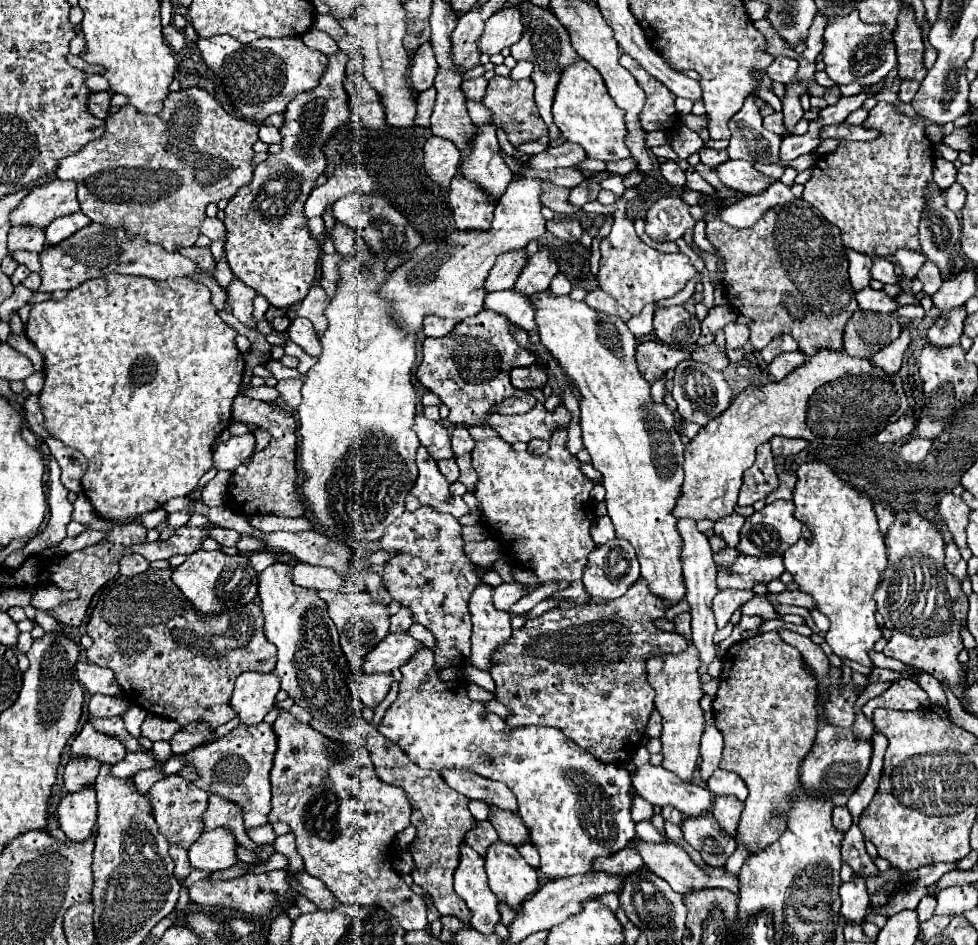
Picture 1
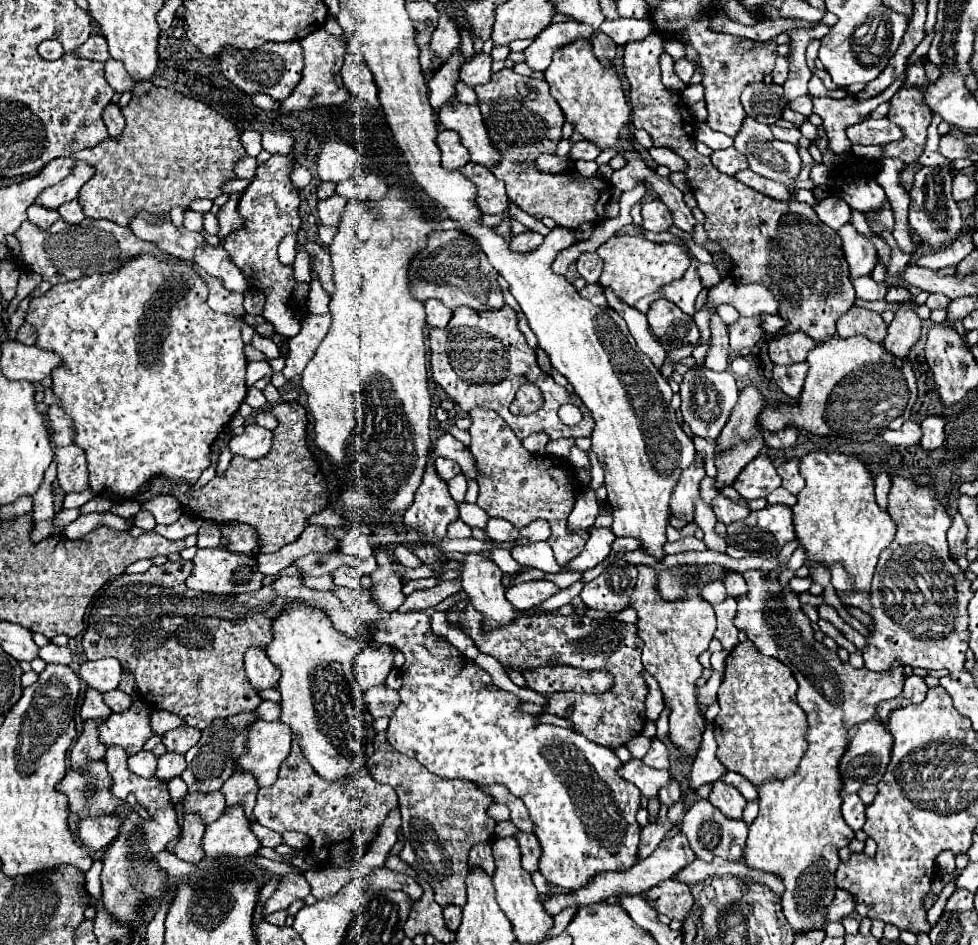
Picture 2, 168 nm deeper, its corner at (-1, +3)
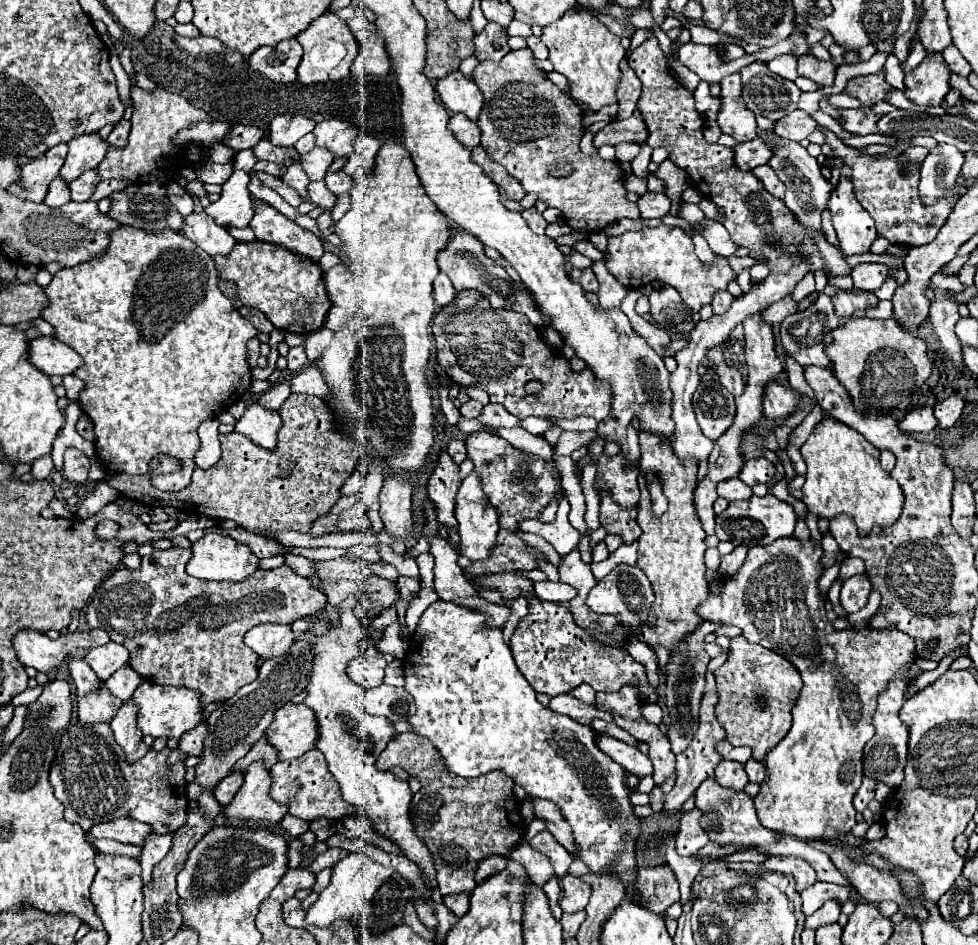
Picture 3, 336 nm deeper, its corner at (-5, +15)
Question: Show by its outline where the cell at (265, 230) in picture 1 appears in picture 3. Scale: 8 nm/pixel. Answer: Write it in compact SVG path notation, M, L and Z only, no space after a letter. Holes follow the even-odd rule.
M327 11L321 17L317 17L303 33L297 35L297 41L303 47L303 59L297 69L297 81L301 85L341 81L349 75L349 67L353 65L353 59L357 55L357 41L347 23L339 19L335 13Z

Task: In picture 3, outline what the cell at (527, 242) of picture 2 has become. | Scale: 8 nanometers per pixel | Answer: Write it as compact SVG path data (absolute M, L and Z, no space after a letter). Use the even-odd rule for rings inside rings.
M535 207L521 211L521 217L527 221L527 225L531 227L531 231L533 231L533 233L537 233L537 235L545 233L547 221L543 219L543 215L541 215L541 213L537 213L537 209L535 209Z

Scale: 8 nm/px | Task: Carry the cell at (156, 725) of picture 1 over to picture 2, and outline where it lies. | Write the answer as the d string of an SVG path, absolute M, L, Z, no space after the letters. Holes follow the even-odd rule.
M179 727L179 729L173 729L173 731L167 731L163 733L163 745L167 747L167 751L175 751L175 753L181 753L185 755L201 737L201 731L195 729L195 727Z

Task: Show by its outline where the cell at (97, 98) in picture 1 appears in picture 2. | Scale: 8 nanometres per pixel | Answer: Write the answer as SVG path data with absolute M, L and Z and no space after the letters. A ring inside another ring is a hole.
M107 105L107 109L103 111L103 121L107 125L107 131L109 131L109 137L119 137L125 129L125 119L121 115L121 109L117 105Z

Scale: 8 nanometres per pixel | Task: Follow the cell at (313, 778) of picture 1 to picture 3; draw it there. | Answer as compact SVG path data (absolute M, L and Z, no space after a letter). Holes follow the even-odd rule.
M309 749L299 759L281 761L271 767L271 799L277 803L283 803L289 807L289 815L295 815L303 821L315 821L319 817L325 817L329 821L341 821L343 817L355 815L355 809L343 801L343 795L339 793L339 783L335 777L331 777L323 753L317 749Z

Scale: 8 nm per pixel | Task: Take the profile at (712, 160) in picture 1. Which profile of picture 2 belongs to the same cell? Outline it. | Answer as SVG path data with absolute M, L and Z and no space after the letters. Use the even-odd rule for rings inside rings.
M735 147L721 149L721 151L713 151L711 161L713 161L713 165L715 165L721 173L727 173L727 175L731 175L731 177L733 177L737 171L749 167L747 157L743 157Z

